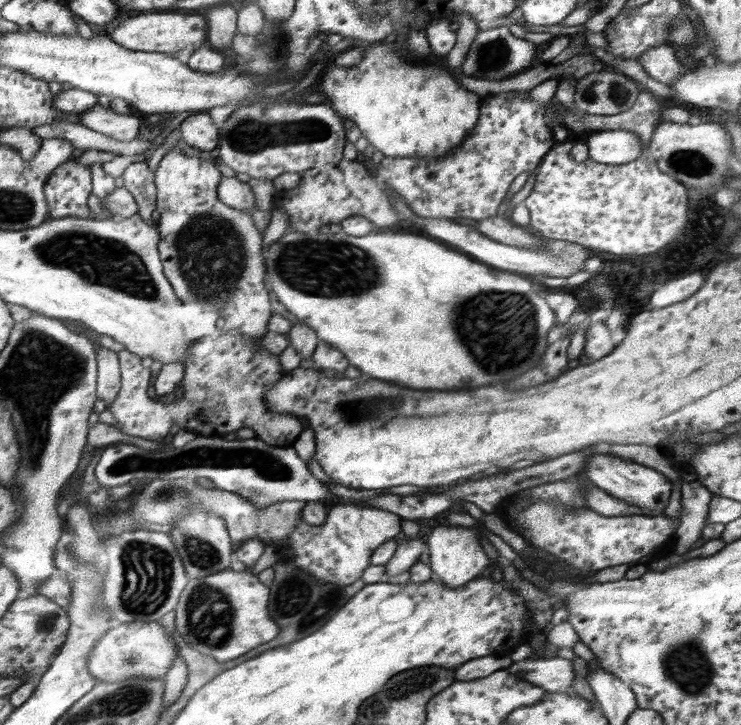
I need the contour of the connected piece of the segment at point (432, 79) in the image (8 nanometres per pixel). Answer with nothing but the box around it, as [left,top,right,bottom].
[317,40,484,158]

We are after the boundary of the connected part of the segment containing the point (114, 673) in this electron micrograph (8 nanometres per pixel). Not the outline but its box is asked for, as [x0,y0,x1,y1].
[88,621,180,682]

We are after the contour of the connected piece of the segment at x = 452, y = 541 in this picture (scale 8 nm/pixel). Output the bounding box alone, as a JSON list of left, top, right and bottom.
[427,525,490,588]

